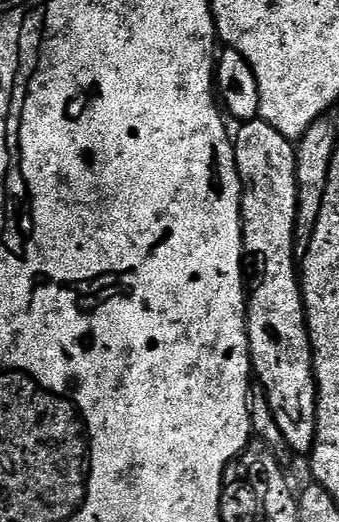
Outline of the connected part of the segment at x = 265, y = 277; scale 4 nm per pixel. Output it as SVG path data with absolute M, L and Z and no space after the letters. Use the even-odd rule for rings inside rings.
M258 118L246 121L240 128L243 129L239 133L237 131L234 133L233 143L235 145L235 164L239 167L239 180L243 184L243 247L248 257L260 256L263 259L263 273L259 276L259 285L255 289L253 287L250 289L247 302L247 333L251 343L251 366L258 383L269 398L269 406L277 418L277 426L281 426L281 434L285 438L287 448L290 451L307 454L315 447L315 435L317 434L317 422L319 421L319 393L315 382L315 354L311 351L311 332L307 328L307 309L303 302L301 268L297 263L295 254L295 223L297 222L296 145L292 141L285 139L277 130L273 130L273 126L269 126Z

